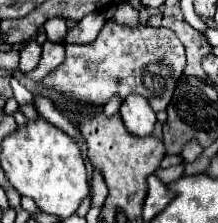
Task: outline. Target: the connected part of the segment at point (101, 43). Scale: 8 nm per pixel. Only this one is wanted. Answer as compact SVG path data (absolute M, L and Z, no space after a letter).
M105 22L101 34L93 44L65 44L65 50L65 62L43 80L47 86L73 96L79 102L89 102L95 106L105 104L113 94L125 98L133 92L145 96L155 112L167 108L187 62L179 38L169 28L153 26L127 28Z

